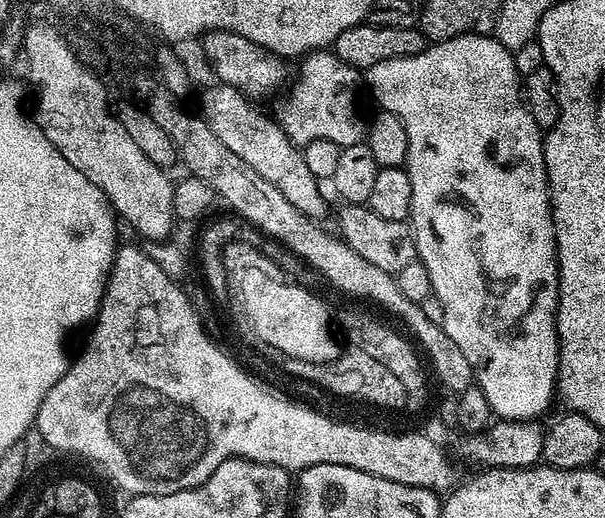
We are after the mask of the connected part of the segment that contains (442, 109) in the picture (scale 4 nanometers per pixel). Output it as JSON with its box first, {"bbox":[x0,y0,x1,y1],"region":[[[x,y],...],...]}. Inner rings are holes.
{"bbox":[365,35,559,420],"region":[[[462,35],[440,43],[431,43],[416,55],[381,61],[366,68],[365,83],[366,86],[367,83],[371,86],[371,95],[379,102],[378,106],[382,110],[401,117],[401,125],[405,125],[405,134],[409,137],[409,153],[405,164],[409,181],[413,181],[413,205],[409,222],[411,231],[415,234],[415,254],[418,262],[423,263],[425,269],[429,269],[431,294],[443,306],[442,326],[445,333],[465,353],[466,360],[472,366],[474,382],[485,393],[485,401],[489,401],[492,412],[500,420],[538,420],[543,417],[539,415],[550,409],[551,398],[556,398],[559,381],[559,334],[555,324],[559,304],[559,251],[555,248],[551,191],[547,188],[547,170],[543,156],[545,135],[537,121],[533,121],[533,113],[529,113],[527,108],[513,52],[491,35]]]}

